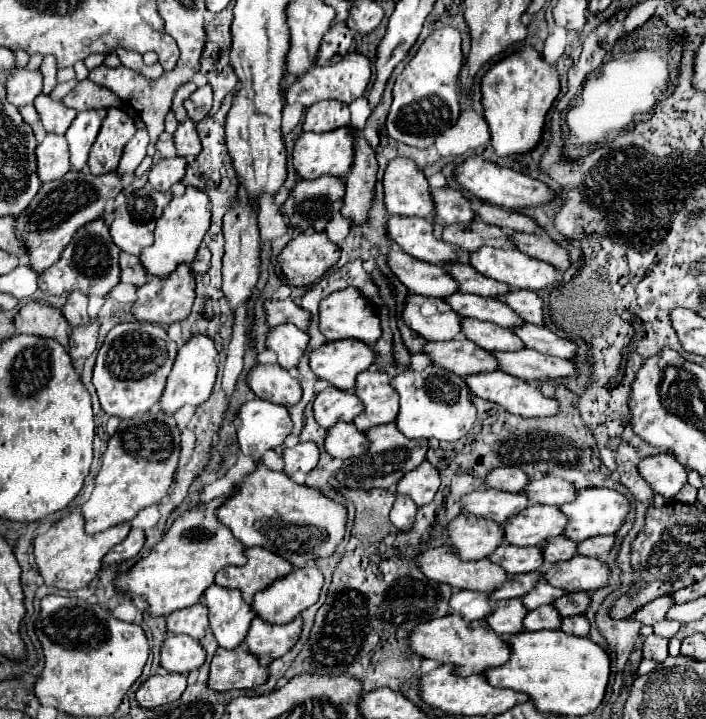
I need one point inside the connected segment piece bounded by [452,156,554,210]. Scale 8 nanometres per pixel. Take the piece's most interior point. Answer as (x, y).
(499, 185)

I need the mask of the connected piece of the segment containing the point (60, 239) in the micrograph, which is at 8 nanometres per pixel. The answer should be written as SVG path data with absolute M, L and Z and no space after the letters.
M70 170L60 180L42 184L30 206L22 212L22 216L14 218L16 232L24 240L26 254L30 256L30 268L36 274L42 274L48 266L52 266L60 258L62 250L68 246L78 226L84 226L98 216L108 216L114 212L114 198L120 190L122 178L118 178L118 174L110 172L94 176L88 170Z

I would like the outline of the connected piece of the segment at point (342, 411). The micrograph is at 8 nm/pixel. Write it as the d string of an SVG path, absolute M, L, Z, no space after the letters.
M334 386L324 388L314 400L314 418L322 428L336 422L352 422L362 412L362 402L352 392L342 392Z

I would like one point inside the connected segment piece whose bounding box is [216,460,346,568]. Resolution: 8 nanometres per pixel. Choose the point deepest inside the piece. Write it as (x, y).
(267, 509)

